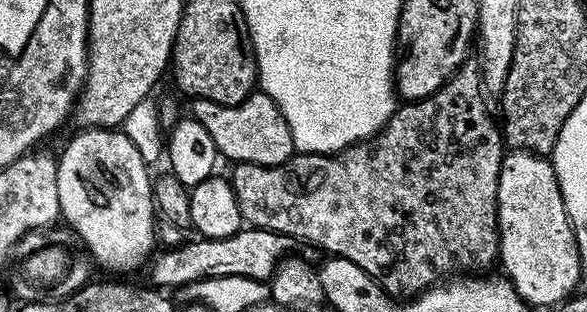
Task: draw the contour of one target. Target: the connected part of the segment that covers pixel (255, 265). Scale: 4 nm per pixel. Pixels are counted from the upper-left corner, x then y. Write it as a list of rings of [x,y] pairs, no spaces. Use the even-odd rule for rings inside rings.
[[[245,226],[234,232],[232,236],[221,239],[196,237],[180,247],[161,250],[161,255],[157,254],[151,260],[147,270],[149,269],[148,275],[152,278],[151,286],[156,289],[168,289],[164,287],[179,289],[186,286],[187,283],[208,278],[244,277],[257,281],[268,281],[276,274],[282,257],[291,256],[298,252],[296,250],[301,250],[301,247],[300,240],[289,235],[279,235],[266,229]]]

